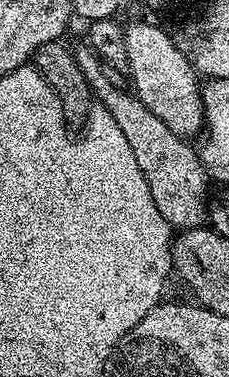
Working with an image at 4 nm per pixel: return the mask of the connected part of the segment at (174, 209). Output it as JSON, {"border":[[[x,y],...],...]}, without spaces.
{"border":[[[81,45],[74,50],[77,64],[97,103],[111,112],[116,124],[120,124],[120,132],[124,132],[132,153],[136,155],[136,164],[140,164],[140,172],[144,172],[144,180],[148,180],[148,188],[152,192],[152,200],[156,200],[156,208],[160,208],[160,216],[164,216],[166,223],[175,231],[199,229],[208,218],[212,179],[203,168],[195,147],[190,147],[187,139],[172,132],[160,116],[148,112],[137,94],[121,86],[113,86],[101,58],[89,45]]]}

